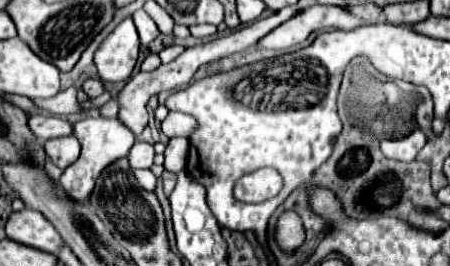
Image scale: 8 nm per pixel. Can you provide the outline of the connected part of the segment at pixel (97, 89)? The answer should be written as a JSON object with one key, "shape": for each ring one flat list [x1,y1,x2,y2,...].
{"shape":[[86,80,84,86,82,86,82,90,84,90,90,98,96,98,96,96,100,96,100,94,104,92,104,84,102,84,100,80]]}

